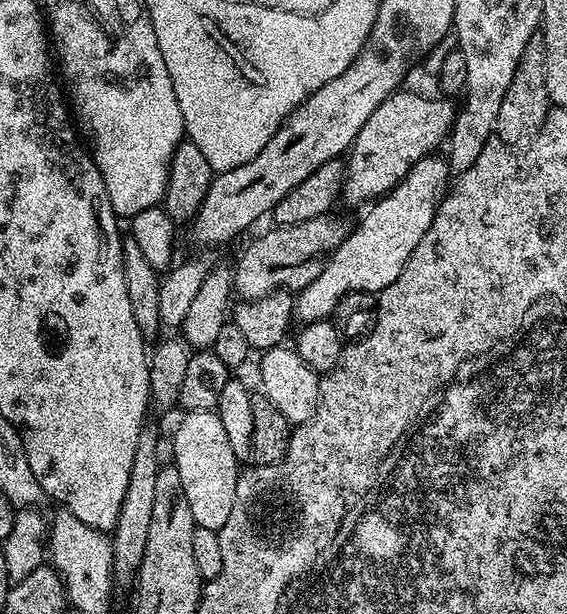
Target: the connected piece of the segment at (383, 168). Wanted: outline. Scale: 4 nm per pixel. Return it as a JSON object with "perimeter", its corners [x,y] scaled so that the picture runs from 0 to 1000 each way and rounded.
{"perimeter":[[[700,147],[646,195],[608,262],[601,321],[617,332],[651,331],[683,318],[748,254],[760,252],[795,217],[802,171],[787,160],[765,163],[730,150]]]}

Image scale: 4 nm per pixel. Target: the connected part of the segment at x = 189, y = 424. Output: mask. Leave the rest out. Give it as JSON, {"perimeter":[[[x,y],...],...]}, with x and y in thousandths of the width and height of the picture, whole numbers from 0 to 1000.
{"perimeter":[[[379,668],[326,669],[323,676],[310,705],[300,710],[307,726],[303,756],[314,765],[314,779],[321,779],[321,798],[328,798],[328,818],[335,818],[335,837],[342,837],[346,858],[386,866],[392,857],[399,857],[399,844],[406,844],[413,798],[427,762],[399,715],[392,681],[384,681]]]}

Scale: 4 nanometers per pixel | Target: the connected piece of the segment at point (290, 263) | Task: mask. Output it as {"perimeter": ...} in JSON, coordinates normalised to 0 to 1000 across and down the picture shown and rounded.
{"perimeter":[[[593,349],[547,355],[547,362],[480,368],[446,397],[430,404],[423,425],[413,430],[413,469],[425,484],[450,485],[489,472],[527,472],[554,459],[557,443],[529,443],[541,430],[570,425],[614,384],[616,366],[607,366]]]}

